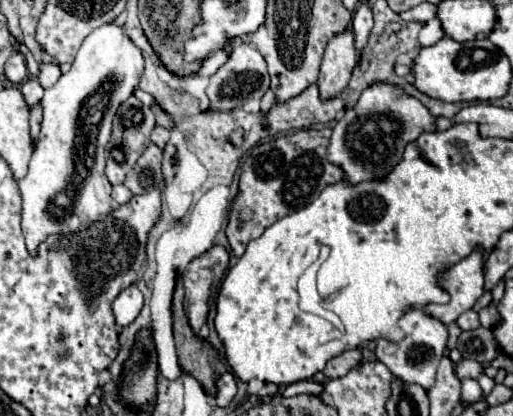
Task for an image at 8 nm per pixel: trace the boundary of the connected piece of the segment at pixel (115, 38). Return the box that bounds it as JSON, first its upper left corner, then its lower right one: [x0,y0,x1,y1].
[19,24,143,254]

